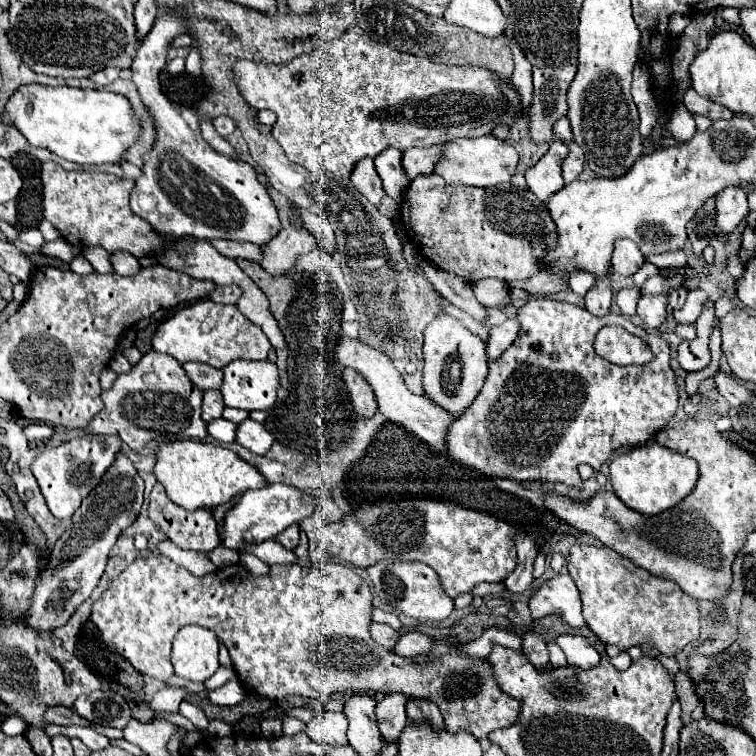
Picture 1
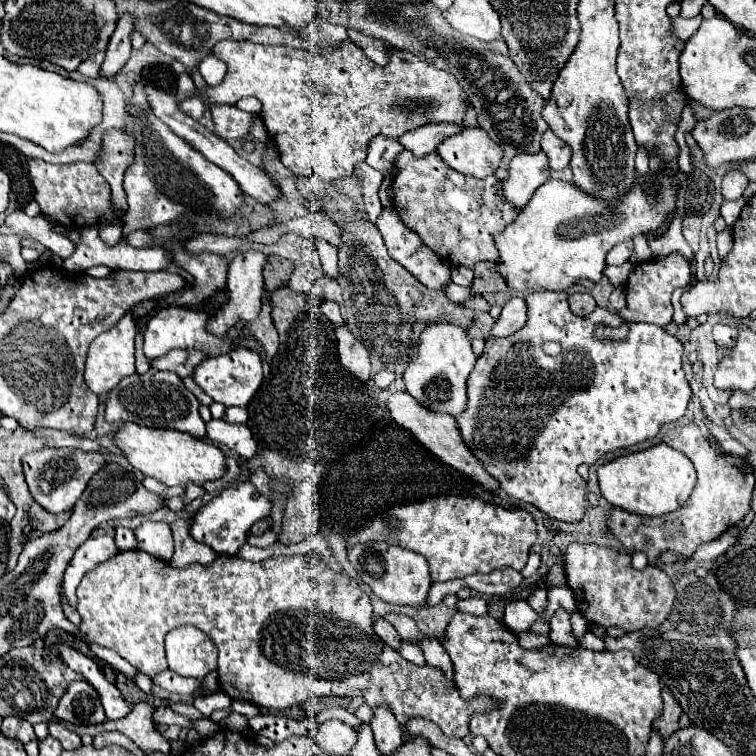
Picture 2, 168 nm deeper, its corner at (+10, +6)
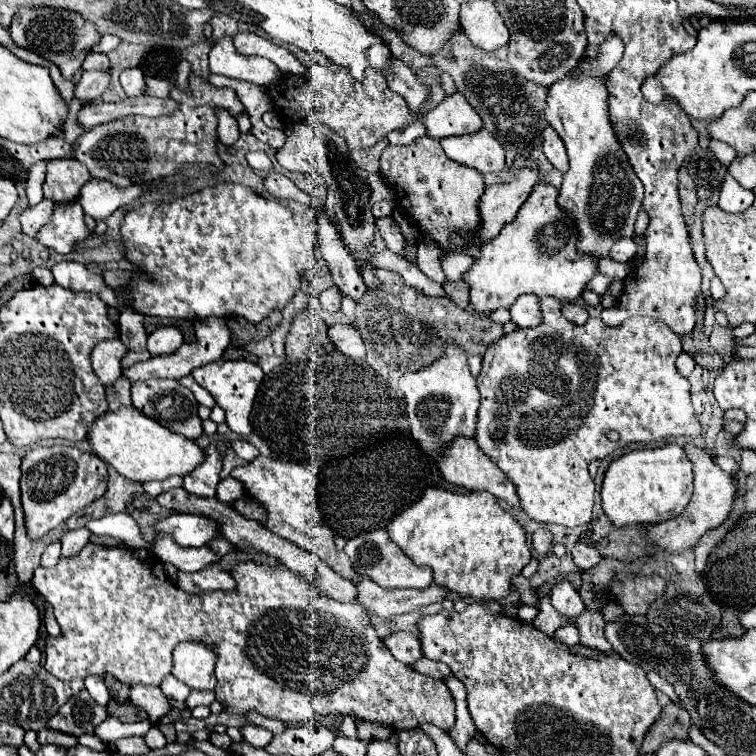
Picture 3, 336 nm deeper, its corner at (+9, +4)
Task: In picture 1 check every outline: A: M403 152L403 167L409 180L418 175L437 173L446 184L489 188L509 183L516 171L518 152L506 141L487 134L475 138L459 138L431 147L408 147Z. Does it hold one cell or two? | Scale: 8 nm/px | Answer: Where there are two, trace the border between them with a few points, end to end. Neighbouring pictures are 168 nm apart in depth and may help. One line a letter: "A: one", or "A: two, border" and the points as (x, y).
A: two, border (441, 145), (443, 157), (434, 165), (434, 171)

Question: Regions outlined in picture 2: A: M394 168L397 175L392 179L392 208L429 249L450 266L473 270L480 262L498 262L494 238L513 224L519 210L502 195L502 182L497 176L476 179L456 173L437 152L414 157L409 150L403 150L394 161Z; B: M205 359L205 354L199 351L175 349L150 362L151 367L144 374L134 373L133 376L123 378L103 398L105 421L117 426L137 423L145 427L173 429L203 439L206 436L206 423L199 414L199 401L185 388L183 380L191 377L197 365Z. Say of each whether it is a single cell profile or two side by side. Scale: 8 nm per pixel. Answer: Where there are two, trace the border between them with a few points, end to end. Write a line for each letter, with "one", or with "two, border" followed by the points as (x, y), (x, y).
A: one
B: two, border (151, 367), (175, 372), (182, 380)

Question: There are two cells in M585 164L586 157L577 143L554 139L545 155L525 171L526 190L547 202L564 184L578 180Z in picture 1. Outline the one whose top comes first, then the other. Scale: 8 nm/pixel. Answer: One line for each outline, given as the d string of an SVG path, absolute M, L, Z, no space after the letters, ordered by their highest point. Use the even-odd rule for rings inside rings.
M554 139L545 155L525 171L526 190L539 201L547 202L549 196L563 187L562 164L567 154L567 146L561 140Z
M562 141L568 148L568 154L562 164L562 177L564 184L578 180L581 171L586 164L586 157L577 143L574 141Z

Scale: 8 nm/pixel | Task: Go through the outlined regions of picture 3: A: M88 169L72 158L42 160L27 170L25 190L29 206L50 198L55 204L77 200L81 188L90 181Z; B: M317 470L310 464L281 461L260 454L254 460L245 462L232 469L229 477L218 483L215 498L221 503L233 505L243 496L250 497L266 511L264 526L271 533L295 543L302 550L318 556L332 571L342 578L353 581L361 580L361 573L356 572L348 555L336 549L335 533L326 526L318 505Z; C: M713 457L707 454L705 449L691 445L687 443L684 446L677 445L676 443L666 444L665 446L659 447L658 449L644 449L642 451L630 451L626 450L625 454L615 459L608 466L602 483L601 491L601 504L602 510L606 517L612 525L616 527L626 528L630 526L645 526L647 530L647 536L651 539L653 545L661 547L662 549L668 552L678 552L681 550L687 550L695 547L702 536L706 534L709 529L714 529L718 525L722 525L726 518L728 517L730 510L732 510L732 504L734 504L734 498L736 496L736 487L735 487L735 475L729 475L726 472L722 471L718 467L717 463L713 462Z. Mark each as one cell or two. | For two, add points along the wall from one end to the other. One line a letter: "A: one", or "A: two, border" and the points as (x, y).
A: two, border (47, 160), (42, 184), (44, 198)
B: two, border (230, 476), (233, 476), (241, 484), (244, 495)
C: two, border (684, 446), (692, 463), (691, 497), (675, 517), (646, 527)

